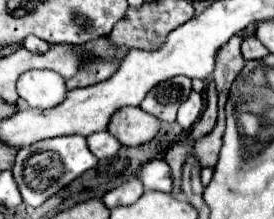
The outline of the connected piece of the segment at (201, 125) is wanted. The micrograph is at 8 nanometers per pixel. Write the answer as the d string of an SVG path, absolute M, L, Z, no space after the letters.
M210 82L208 84L208 92L206 92L206 108L204 108L204 114L194 124L192 132L188 134L188 140L194 142L194 140L206 136L206 132L210 132L210 128L214 128L214 122L216 122L216 90L214 90L214 84Z

